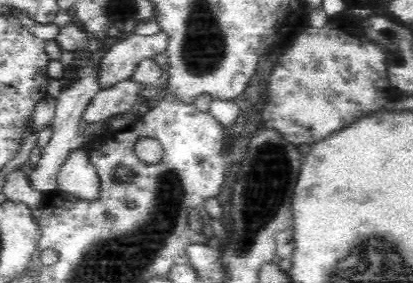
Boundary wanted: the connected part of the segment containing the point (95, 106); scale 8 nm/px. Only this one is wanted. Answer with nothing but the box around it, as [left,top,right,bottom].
[84,79,146,124]

